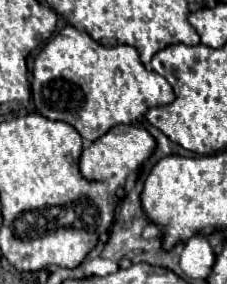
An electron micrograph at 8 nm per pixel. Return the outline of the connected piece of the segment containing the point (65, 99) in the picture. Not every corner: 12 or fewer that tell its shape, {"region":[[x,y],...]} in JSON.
{"region":[[65,26],[33,62],[41,116],[85,142],[175,94],[133,46]]}

